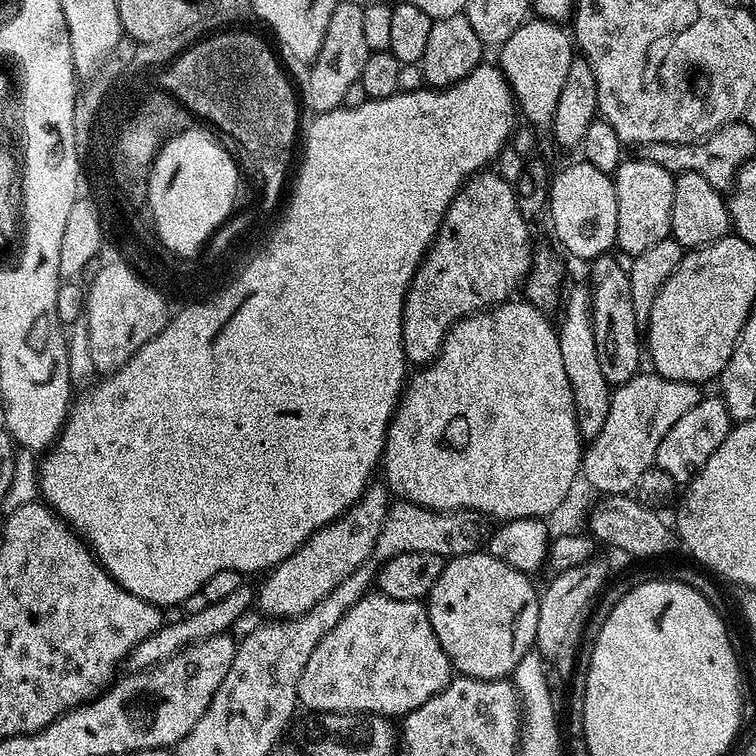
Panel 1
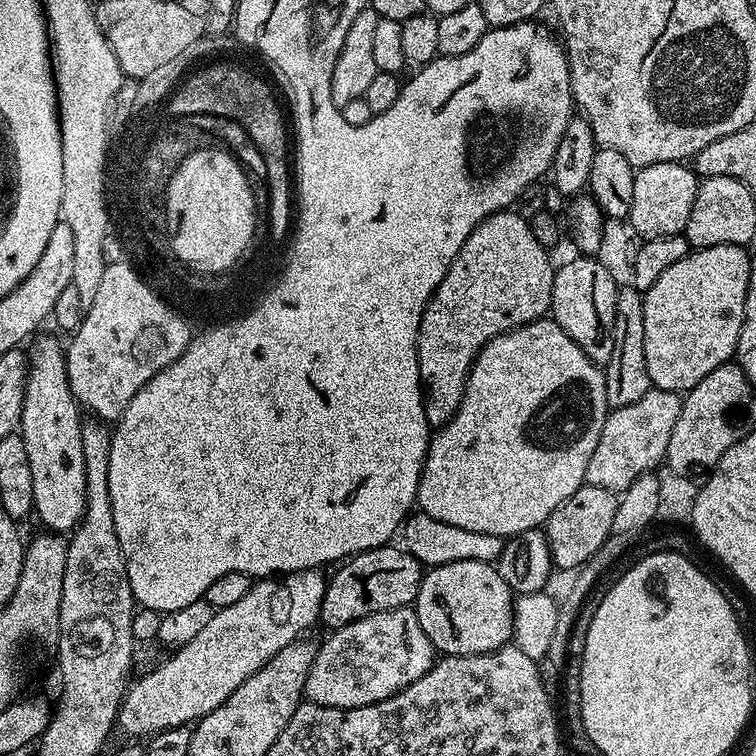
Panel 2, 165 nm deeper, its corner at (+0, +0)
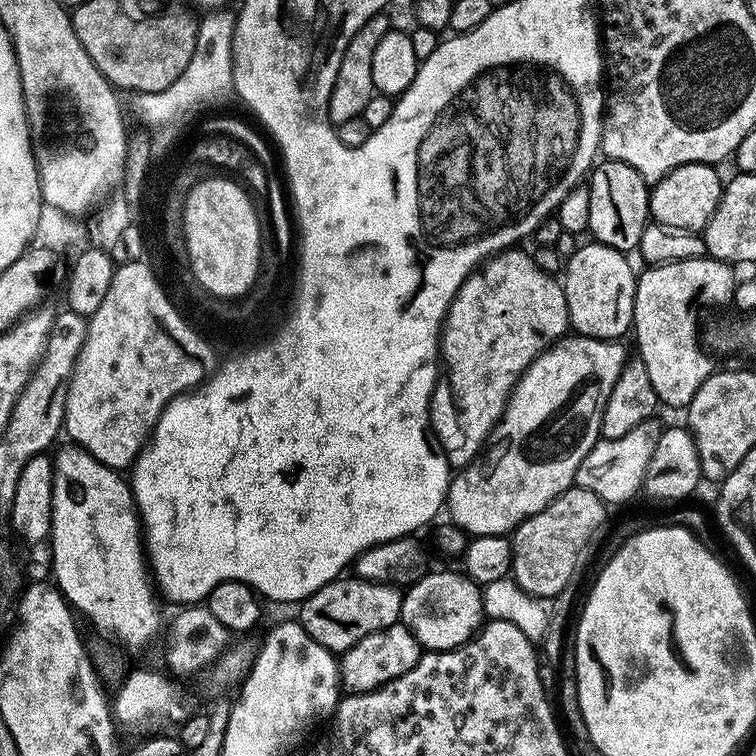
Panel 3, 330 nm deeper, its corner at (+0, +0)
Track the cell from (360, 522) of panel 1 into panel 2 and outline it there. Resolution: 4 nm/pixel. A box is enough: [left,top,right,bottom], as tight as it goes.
[116,569,327,738]

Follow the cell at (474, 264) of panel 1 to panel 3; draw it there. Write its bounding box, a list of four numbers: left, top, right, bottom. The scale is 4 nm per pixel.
[438,246,569,462]

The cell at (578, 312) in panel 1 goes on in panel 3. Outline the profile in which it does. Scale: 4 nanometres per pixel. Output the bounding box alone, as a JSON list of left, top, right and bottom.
[562,242,637,340]

